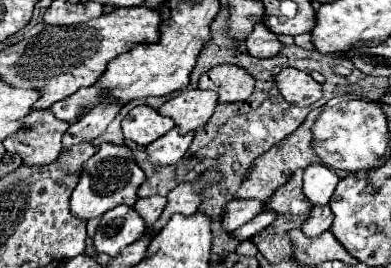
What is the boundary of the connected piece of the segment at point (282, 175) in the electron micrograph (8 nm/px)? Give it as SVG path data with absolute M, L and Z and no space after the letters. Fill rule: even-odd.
M313 109L309 113L309 117L303 121L301 129L293 131L289 137L285 137L285 141L279 141L277 145L273 145L273 149L265 151L261 157L257 157L249 169L249 175L247 179L241 183L241 187L235 191L235 197L237 199L259 199L259 201L267 201L271 195L273 195L273 189L277 189L279 185L283 185L285 181L289 181L289 177L297 171L297 169L305 169L305 165L311 165L311 163L317 163L321 161L317 157L317 153L313 151L311 147L311 139L313 139L313 133L311 133L311 127L315 123L315 119L319 117L321 109Z

